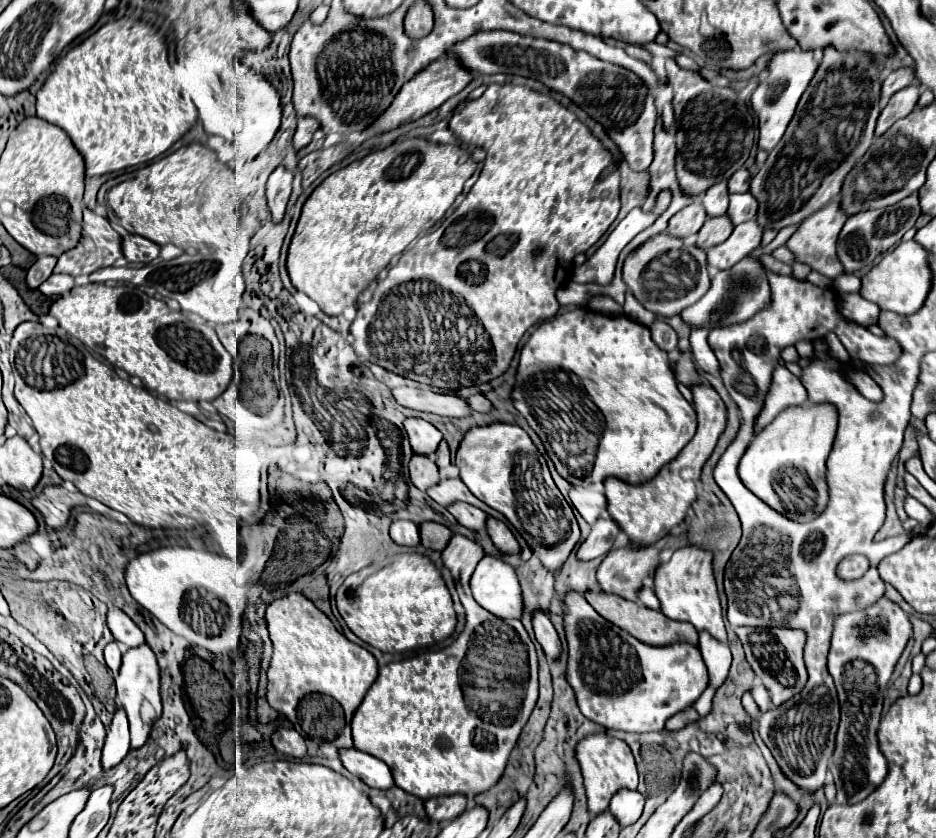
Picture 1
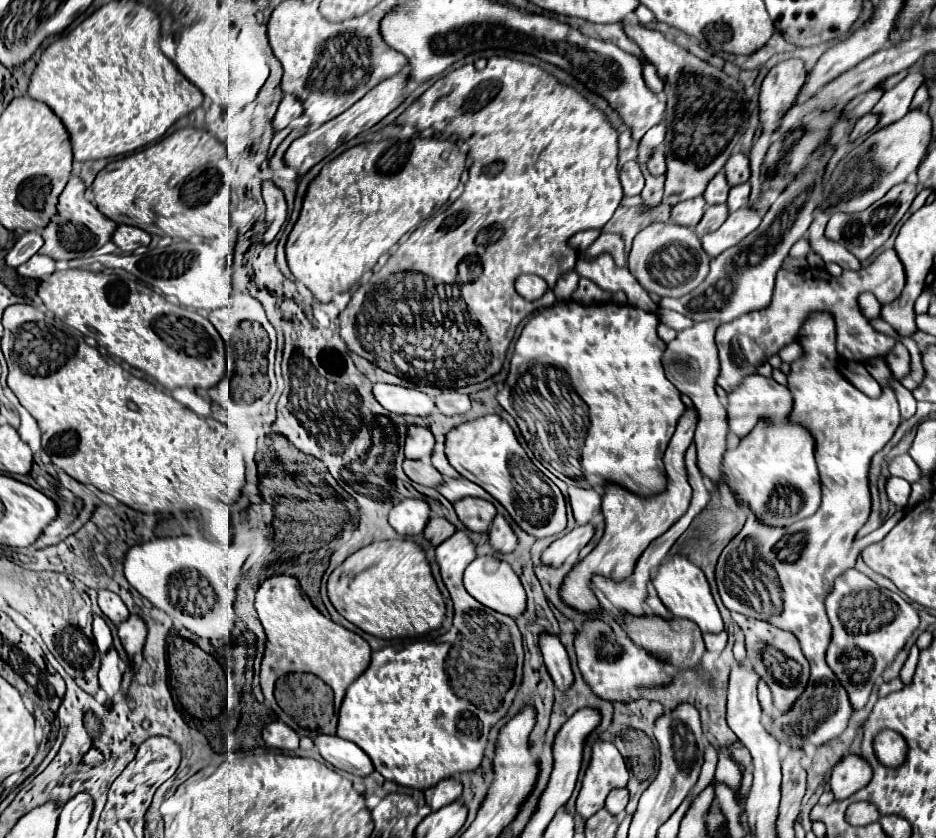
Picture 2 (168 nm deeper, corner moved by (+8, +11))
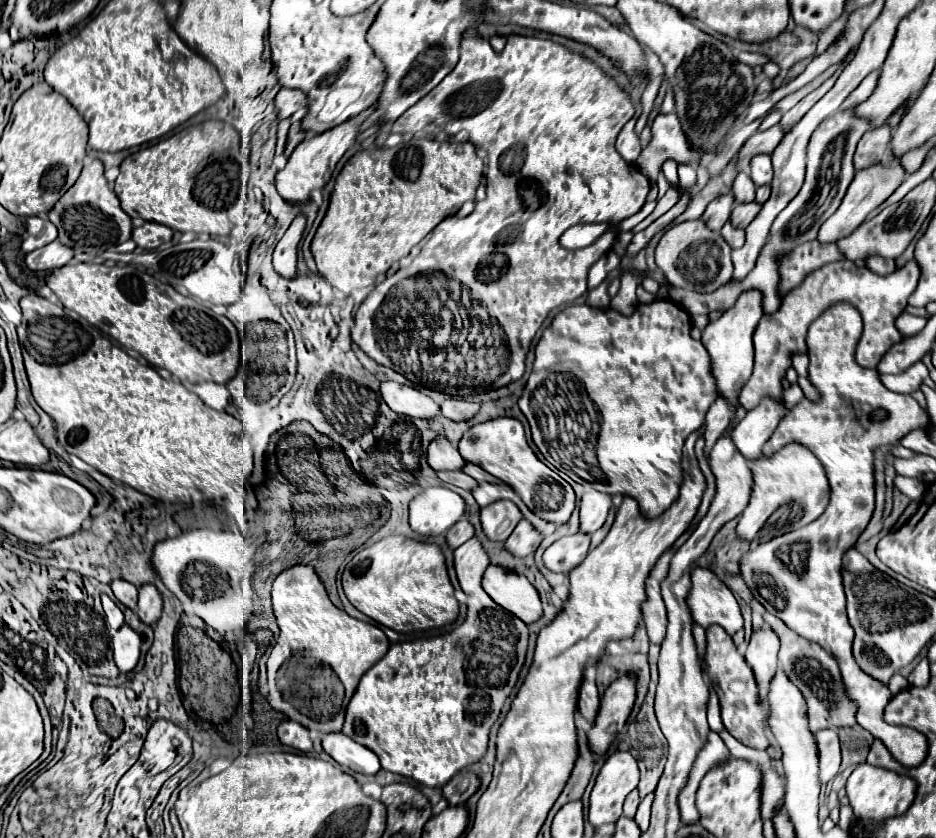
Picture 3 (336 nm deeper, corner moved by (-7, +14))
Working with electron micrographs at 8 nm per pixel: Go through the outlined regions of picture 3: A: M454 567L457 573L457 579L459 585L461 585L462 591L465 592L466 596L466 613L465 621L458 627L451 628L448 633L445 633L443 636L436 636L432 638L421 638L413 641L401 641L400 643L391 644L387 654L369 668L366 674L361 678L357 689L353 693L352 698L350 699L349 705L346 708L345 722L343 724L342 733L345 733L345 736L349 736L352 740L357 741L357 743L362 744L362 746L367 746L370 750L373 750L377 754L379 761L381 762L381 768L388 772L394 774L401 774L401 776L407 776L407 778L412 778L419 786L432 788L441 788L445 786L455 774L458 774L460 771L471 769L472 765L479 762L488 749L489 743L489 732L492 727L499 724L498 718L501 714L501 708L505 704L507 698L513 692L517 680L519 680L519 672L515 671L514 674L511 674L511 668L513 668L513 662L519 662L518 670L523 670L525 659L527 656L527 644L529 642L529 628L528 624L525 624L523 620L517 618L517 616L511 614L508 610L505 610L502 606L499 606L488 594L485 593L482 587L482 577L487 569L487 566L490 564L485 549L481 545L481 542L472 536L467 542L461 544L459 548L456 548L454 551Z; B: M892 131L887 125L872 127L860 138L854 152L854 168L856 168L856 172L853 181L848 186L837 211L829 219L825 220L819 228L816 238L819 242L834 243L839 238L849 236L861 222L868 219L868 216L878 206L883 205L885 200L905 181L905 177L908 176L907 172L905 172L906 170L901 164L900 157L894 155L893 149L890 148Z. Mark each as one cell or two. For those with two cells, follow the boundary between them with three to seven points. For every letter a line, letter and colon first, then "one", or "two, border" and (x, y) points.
A: one
B: two, border (889, 147), (882, 160), (856, 170)

